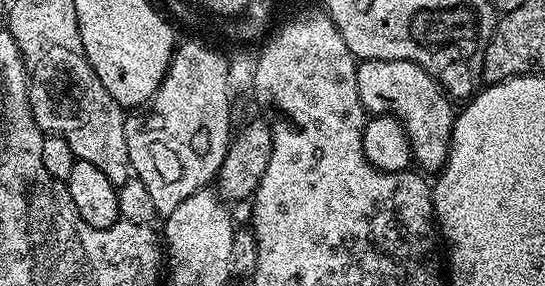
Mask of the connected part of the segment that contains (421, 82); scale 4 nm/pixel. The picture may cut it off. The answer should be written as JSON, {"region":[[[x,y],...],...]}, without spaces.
{"region":[[[360,61],[356,67],[356,82],[362,107],[372,115],[393,113],[408,133],[415,164],[420,164],[425,174],[439,174],[448,162],[454,124],[453,102],[440,84],[413,61]]]}

